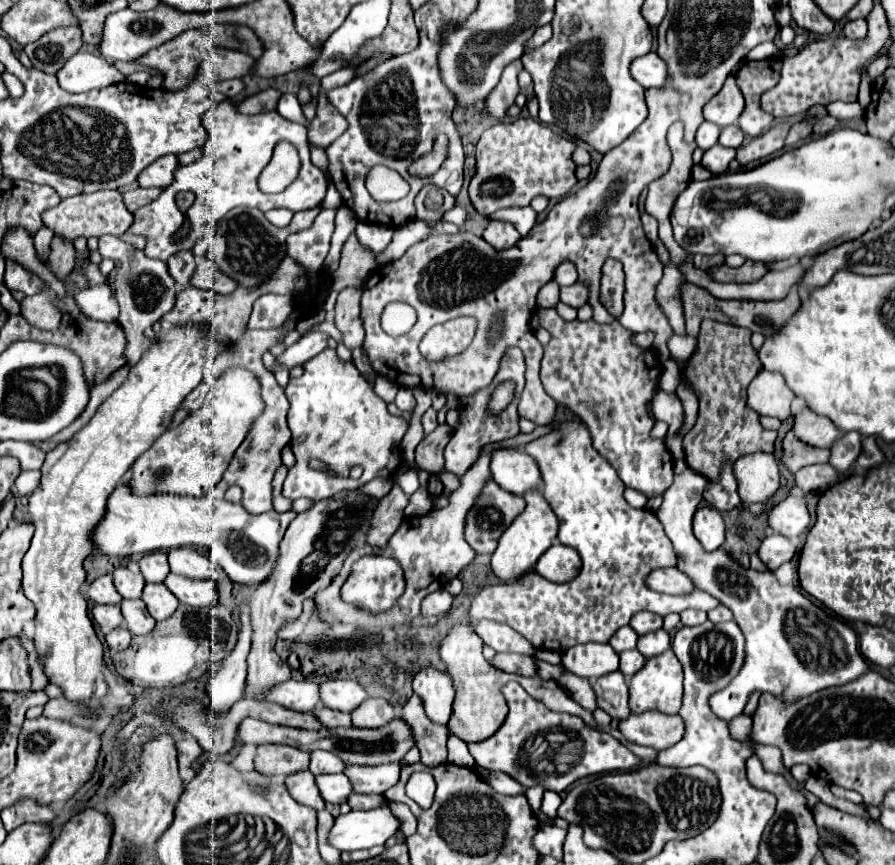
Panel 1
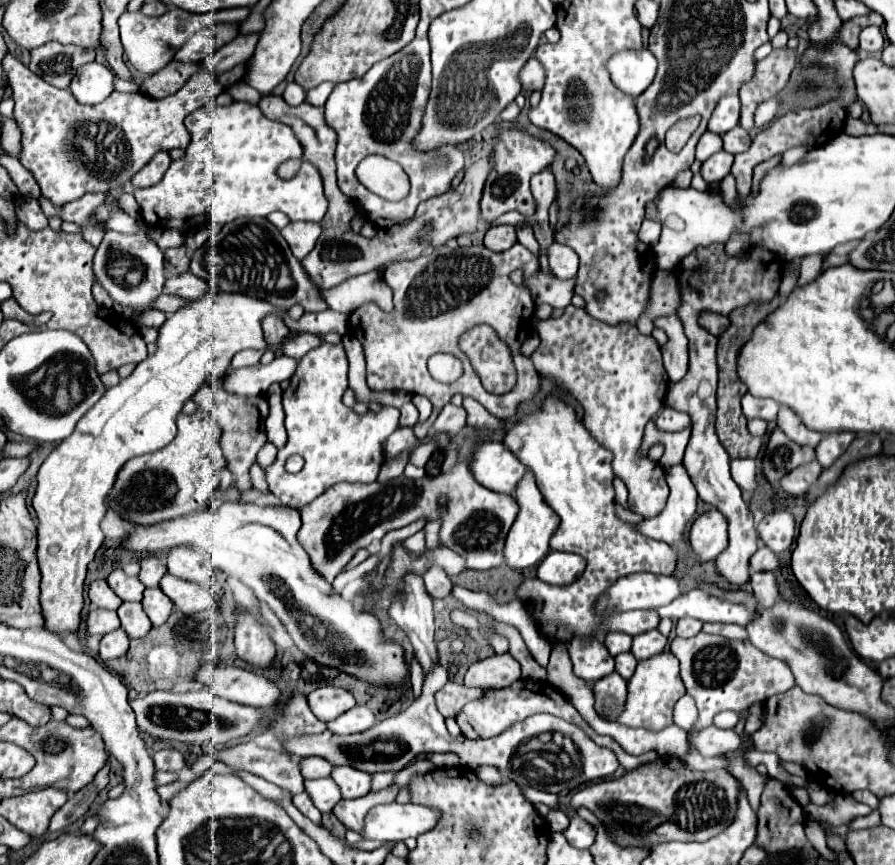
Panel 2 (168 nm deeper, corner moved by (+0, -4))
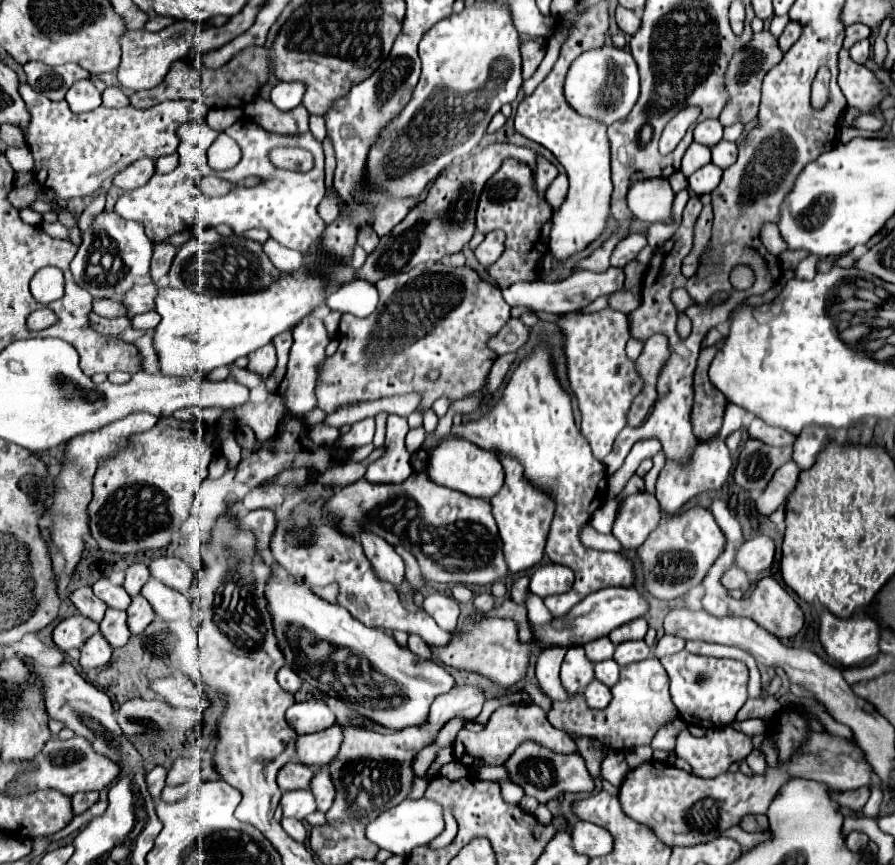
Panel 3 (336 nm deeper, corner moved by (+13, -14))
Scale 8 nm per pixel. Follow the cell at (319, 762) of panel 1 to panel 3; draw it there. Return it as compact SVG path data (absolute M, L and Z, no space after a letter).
M290 762L278 772L278 786L284 792L286 790L308 790L310 788L310 776L314 776L314 774L308 766L302 766L298 762Z

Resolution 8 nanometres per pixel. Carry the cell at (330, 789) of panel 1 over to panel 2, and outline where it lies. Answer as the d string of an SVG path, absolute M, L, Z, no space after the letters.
M331 778L305 780L305 790L321 812L331 812L335 808L335 804L341 800L341 790L335 784L335 780L331 780Z

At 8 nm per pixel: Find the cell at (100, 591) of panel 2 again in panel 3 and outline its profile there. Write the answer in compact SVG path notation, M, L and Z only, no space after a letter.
M78 588L76 592L70 594L70 600L74 602L74 606L88 618L92 618L94 622L102 622L104 612L108 606L102 606L102 602L98 602L98 598L94 598L92 588Z

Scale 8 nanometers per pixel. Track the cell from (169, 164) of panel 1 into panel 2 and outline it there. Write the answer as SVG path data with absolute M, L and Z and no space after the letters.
M159 152L159 156L155 156L155 160L151 160L151 164L147 164L147 168L143 168L143 172L137 172L131 182L135 188L149 188L159 184L159 180L163 180L167 168L171 164L171 158L167 152Z

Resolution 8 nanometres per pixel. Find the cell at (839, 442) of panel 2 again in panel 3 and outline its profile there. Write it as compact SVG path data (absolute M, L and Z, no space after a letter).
M822 426L802 428L802 432L796 436L796 442L794 442L792 460L802 470L808 470L816 462L816 456L824 448L826 442L828 442L828 434L826 434L826 430Z

